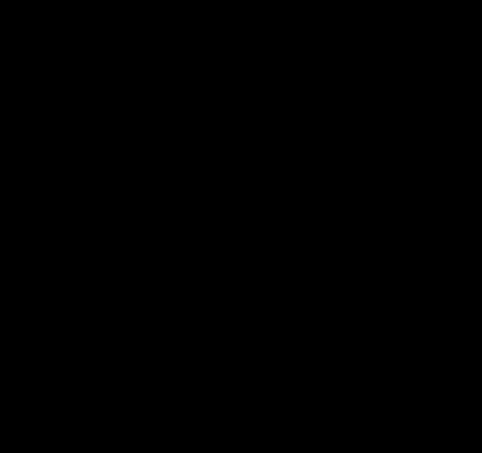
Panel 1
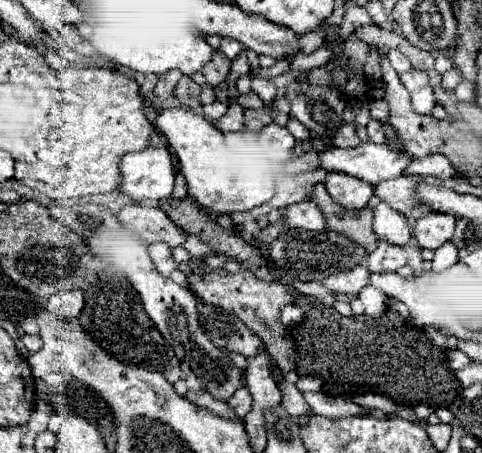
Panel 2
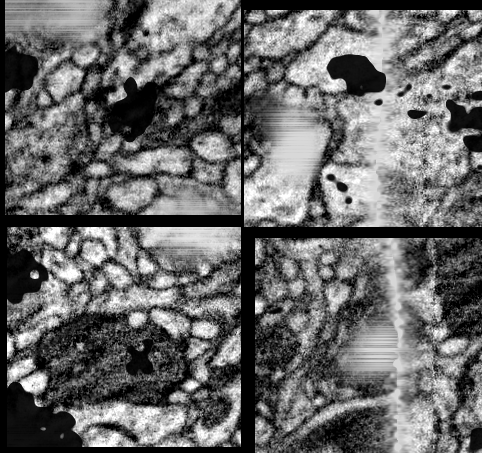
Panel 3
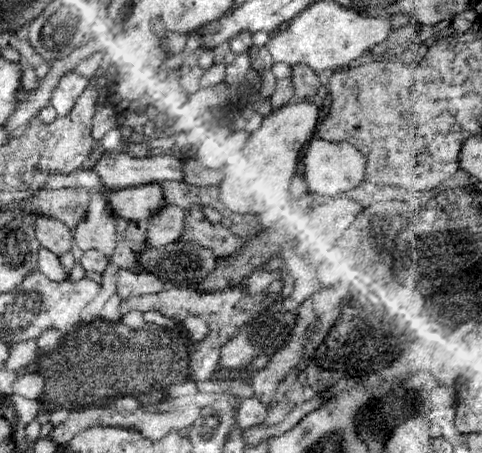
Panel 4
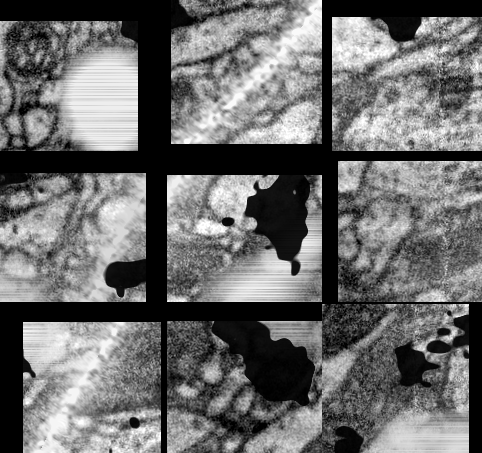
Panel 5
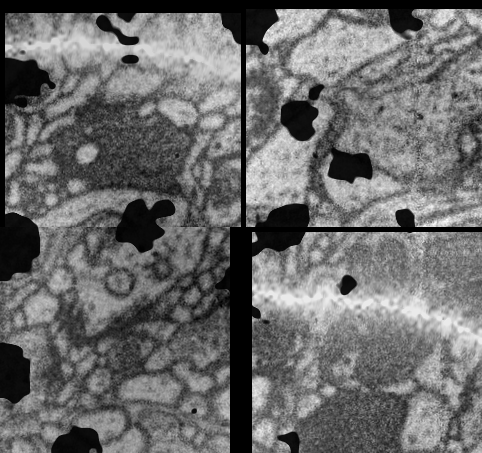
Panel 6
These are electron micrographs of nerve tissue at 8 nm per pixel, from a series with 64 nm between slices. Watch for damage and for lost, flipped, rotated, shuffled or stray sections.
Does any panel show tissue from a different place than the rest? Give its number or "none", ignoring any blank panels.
none

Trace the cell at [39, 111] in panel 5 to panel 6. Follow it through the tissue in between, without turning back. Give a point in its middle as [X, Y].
[41, 308]

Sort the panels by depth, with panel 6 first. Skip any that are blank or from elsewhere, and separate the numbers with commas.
6, 3, 4, 2, 5

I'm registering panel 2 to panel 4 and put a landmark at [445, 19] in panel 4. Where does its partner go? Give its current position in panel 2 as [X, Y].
[29, 25]

